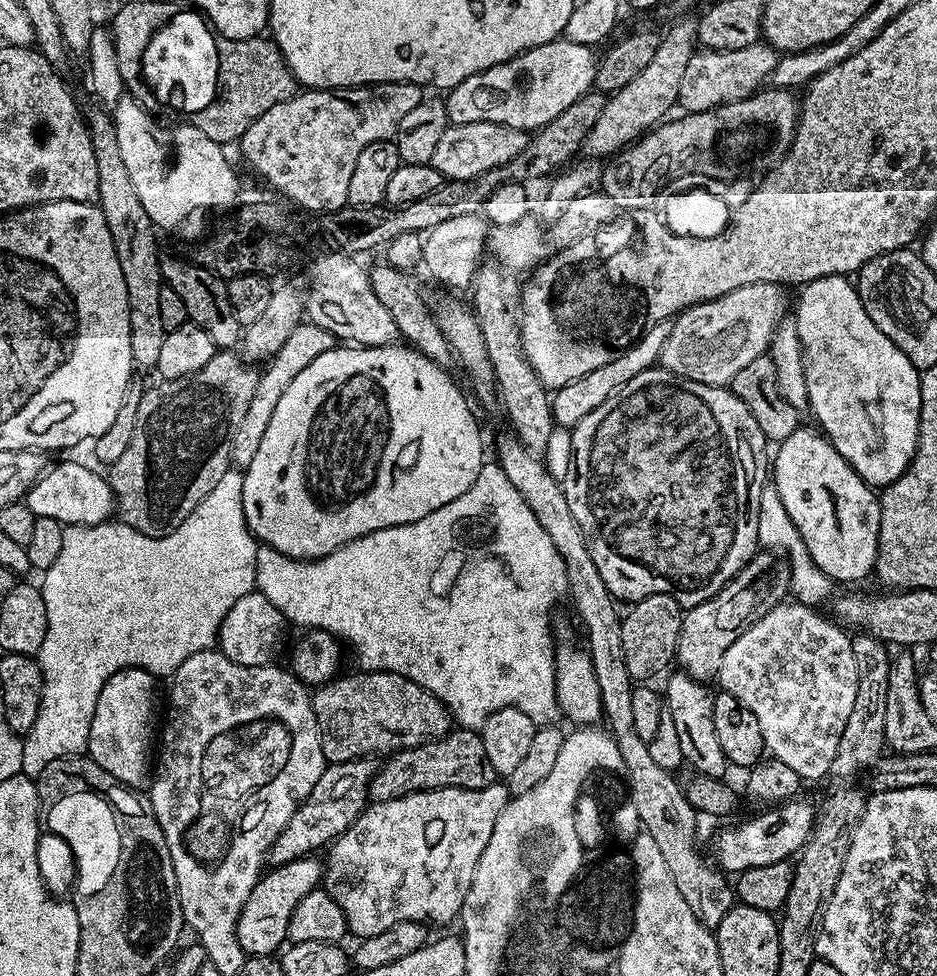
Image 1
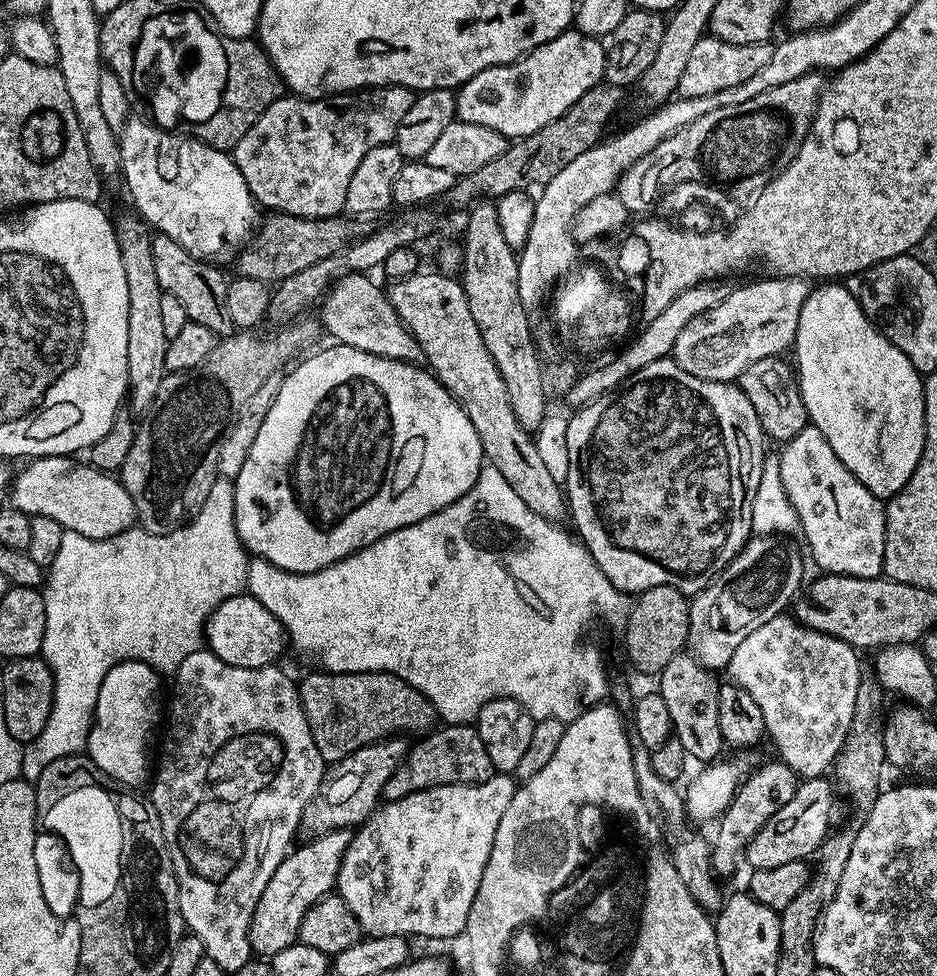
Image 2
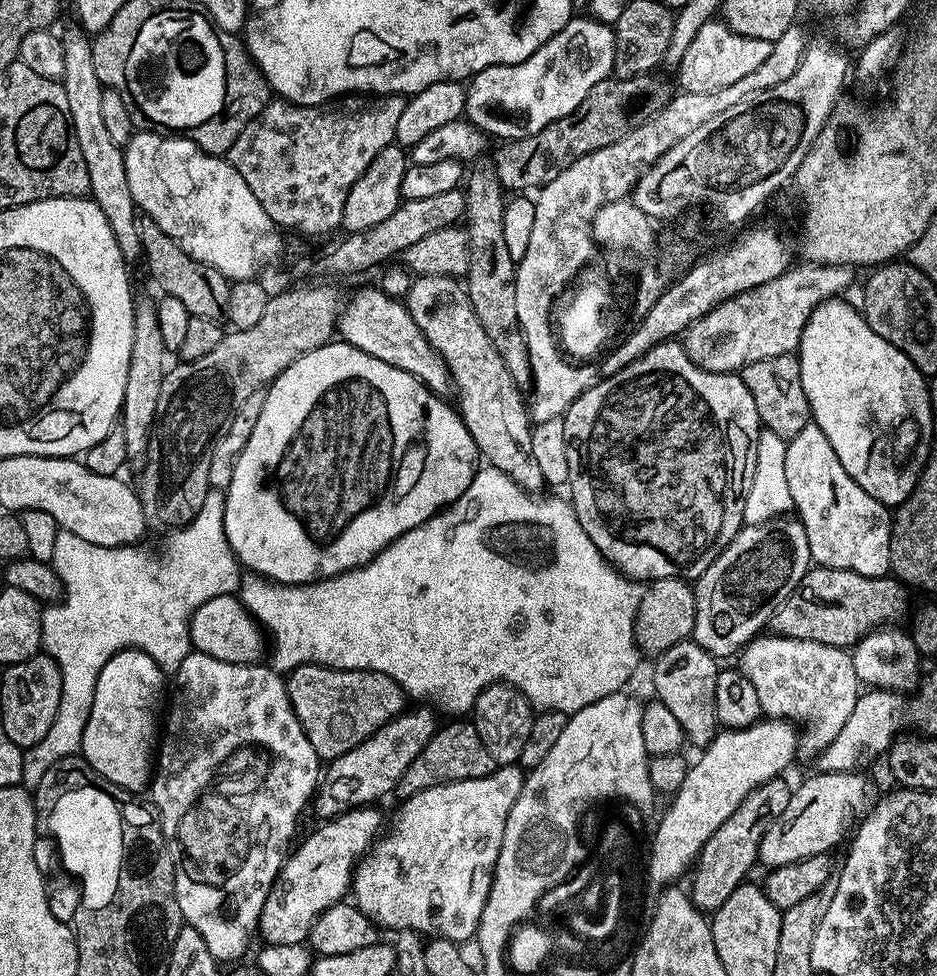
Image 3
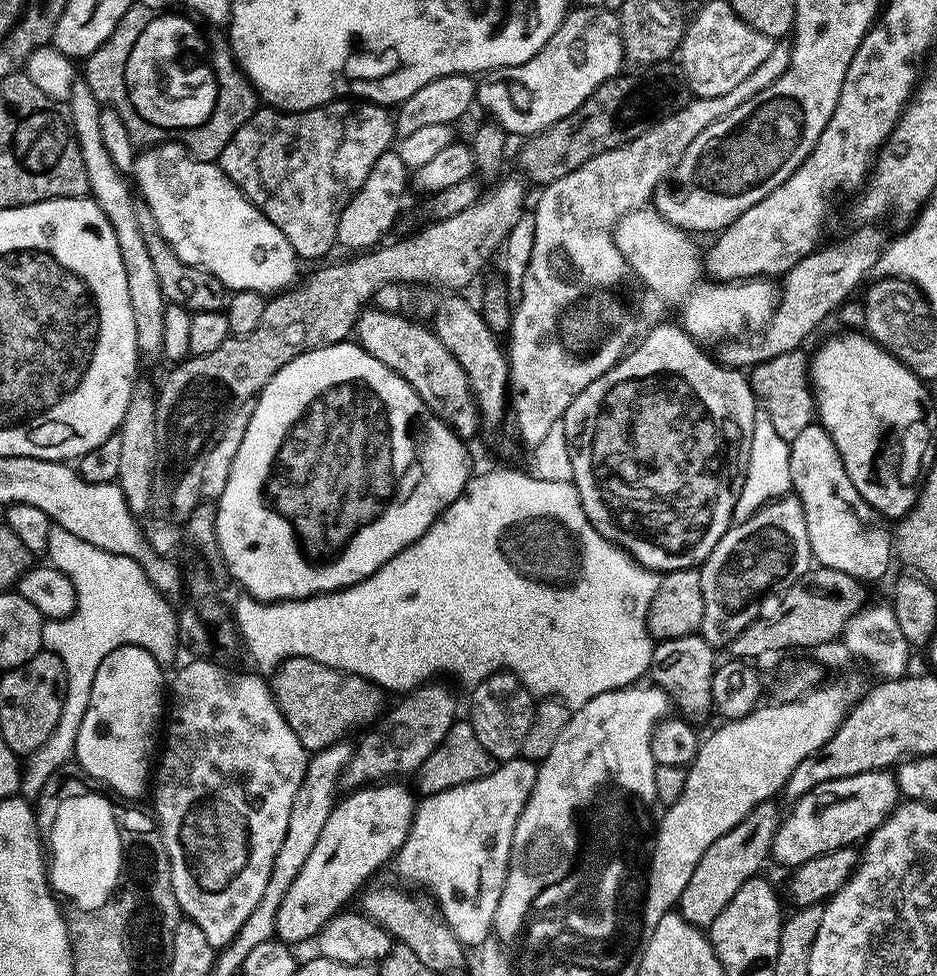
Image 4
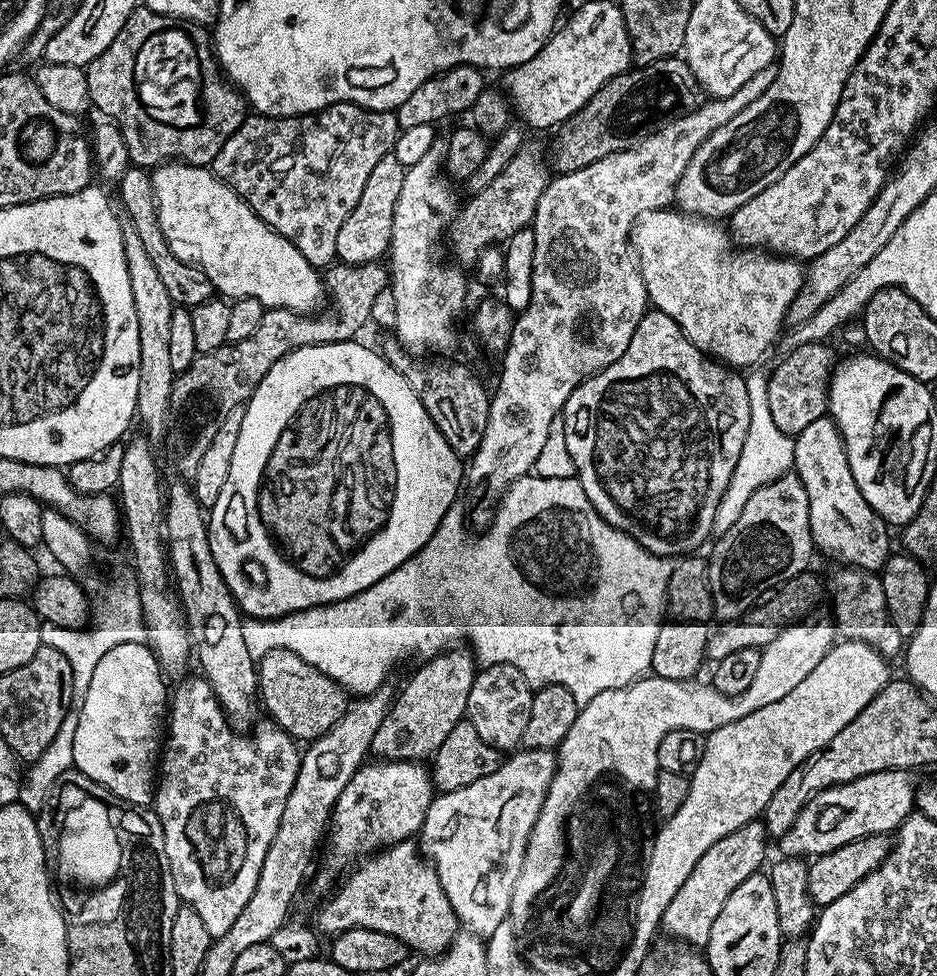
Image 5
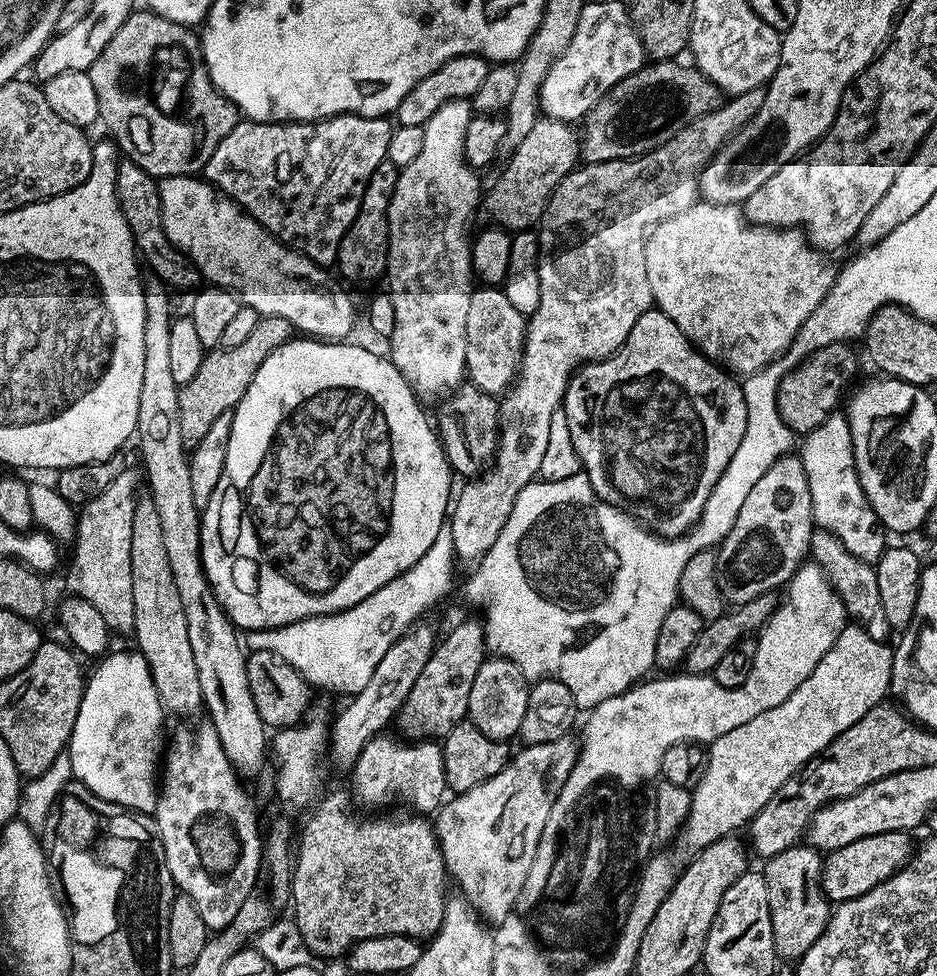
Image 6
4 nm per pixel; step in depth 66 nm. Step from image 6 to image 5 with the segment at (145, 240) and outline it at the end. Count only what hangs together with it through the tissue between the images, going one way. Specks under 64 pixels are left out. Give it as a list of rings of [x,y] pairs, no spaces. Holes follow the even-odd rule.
[[[135,166],[129,167],[118,181],[118,187],[120,187],[120,202],[124,206],[125,213],[123,212],[123,215],[126,217],[127,223],[132,224],[134,230],[138,230],[138,239],[141,240],[142,247],[146,250],[146,254],[152,259],[154,267],[158,270],[158,275],[161,276],[173,305],[190,310],[202,302],[213,299],[214,289],[210,278],[206,278],[206,274],[200,268],[194,267],[193,264],[182,262],[182,258],[178,258],[178,254],[174,254],[174,250],[170,250],[170,246],[162,234],[162,226],[158,222],[154,186],[152,185],[149,169]]]

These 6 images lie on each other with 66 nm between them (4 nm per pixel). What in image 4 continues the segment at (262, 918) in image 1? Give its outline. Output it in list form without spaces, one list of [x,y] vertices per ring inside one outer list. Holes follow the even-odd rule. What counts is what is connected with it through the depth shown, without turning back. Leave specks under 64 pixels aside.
[[[381,782],[375,786],[349,791],[348,797],[333,807],[330,818],[326,818],[326,826],[322,826],[322,834],[318,834],[318,842],[314,842],[314,850],[310,850],[310,858],[302,862],[302,870],[298,870],[294,882],[290,882],[290,890],[286,890],[282,898],[282,906],[278,906],[275,939],[284,941],[289,946],[297,946],[296,944],[310,939],[311,936],[312,939],[319,937],[328,919],[341,911],[347,905],[344,903],[352,895],[353,899],[387,860],[389,863],[395,857],[396,852],[406,842],[418,803],[417,797],[411,791],[408,793],[400,784],[403,783]]]

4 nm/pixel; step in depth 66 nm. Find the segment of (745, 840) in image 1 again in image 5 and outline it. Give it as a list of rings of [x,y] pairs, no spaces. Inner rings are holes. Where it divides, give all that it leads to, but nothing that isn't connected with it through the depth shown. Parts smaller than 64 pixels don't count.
[[[887,768],[814,794],[804,803],[790,830],[779,837],[780,852],[785,857],[815,858],[858,838],[895,833],[914,812],[914,783],[908,776],[905,769]]]

